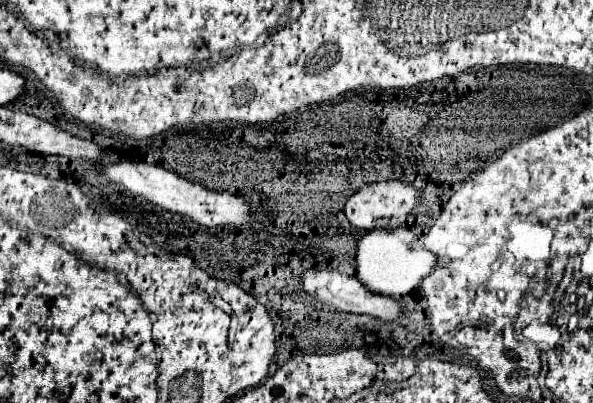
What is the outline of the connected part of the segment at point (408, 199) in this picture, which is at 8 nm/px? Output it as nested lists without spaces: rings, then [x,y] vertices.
[[[385,180],[385,182],[367,182],[363,188],[359,188],[345,204],[345,216],[347,220],[365,230],[373,228],[393,228],[407,220],[411,210],[421,204],[421,192],[407,180]]]

